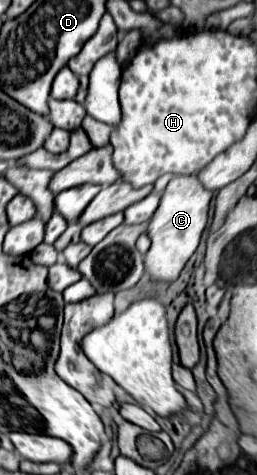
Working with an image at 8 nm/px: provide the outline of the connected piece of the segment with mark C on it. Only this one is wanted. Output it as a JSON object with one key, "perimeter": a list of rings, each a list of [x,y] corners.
{"perimeter":[[[176,176],[164,188],[162,200],[148,224],[148,236],[152,240],[146,256],[144,256],[144,272],[154,282],[174,282],[188,262],[188,258],[196,252],[200,236],[208,222],[212,190],[206,190],[192,176]]]}

